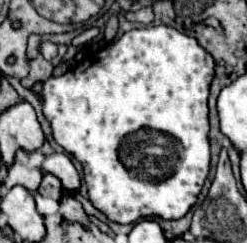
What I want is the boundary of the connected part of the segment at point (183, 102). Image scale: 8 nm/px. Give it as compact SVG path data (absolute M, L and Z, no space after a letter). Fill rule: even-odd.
M161 24L161 26L133 28L133 30L125 32L119 40L109 42L105 48L101 48L93 56L85 58L81 64L77 64L67 74L63 74L59 78L49 78L43 84L43 114L51 124L53 138L65 152L69 152L71 156L75 156L75 160L81 162L83 178L85 178L85 184L89 190L89 200L111 222L133 224L141 218L151 218L151 216L159 216L165 220L177 220L177 218L183 218L189 212L189 208L197 202L197 196L199 196L203 182L209 174L209 162L211 162L209 138L207 138L209 136L207 98L209 98L211 80L213 80L213 58L211 58L211 54L205 48L201 48L195 38L191 38L191 36L171 28L171 26Z

